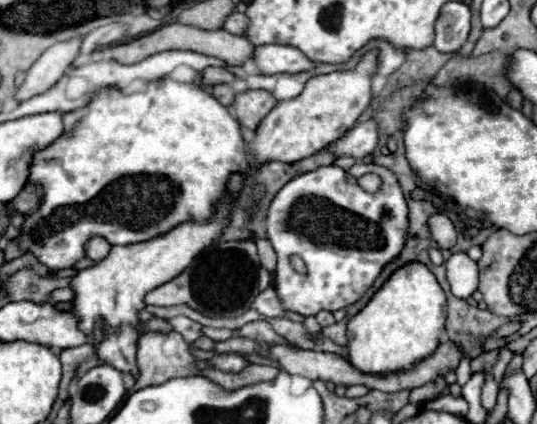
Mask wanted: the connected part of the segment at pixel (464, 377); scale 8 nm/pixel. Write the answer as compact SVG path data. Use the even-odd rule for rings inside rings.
M465 355L461 361L463 361L463 363L457 367L455 375L457 375L457 383L463 387L463 385L469 381L469 377L471 377L471 369L469 369L469 361L471 361L471 359L467 359L467 355Z

